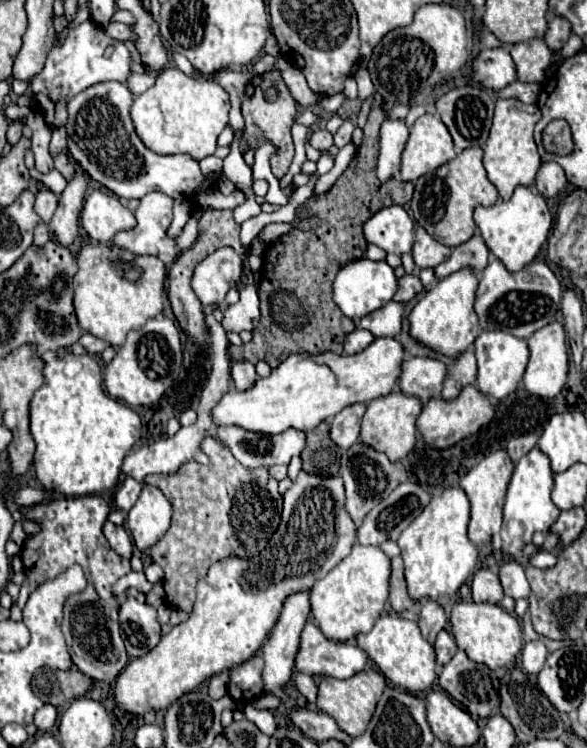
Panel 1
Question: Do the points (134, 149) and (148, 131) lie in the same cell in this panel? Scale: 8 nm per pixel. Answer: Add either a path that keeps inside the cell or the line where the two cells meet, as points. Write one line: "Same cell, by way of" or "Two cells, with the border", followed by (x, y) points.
Two cells, with the border (133, 97), (133, 104), (130, 110), (131, 119), (139, 139), (151, 151), (159, 155), (188, 154), (188, 156), (194, 157), (199, 161)

